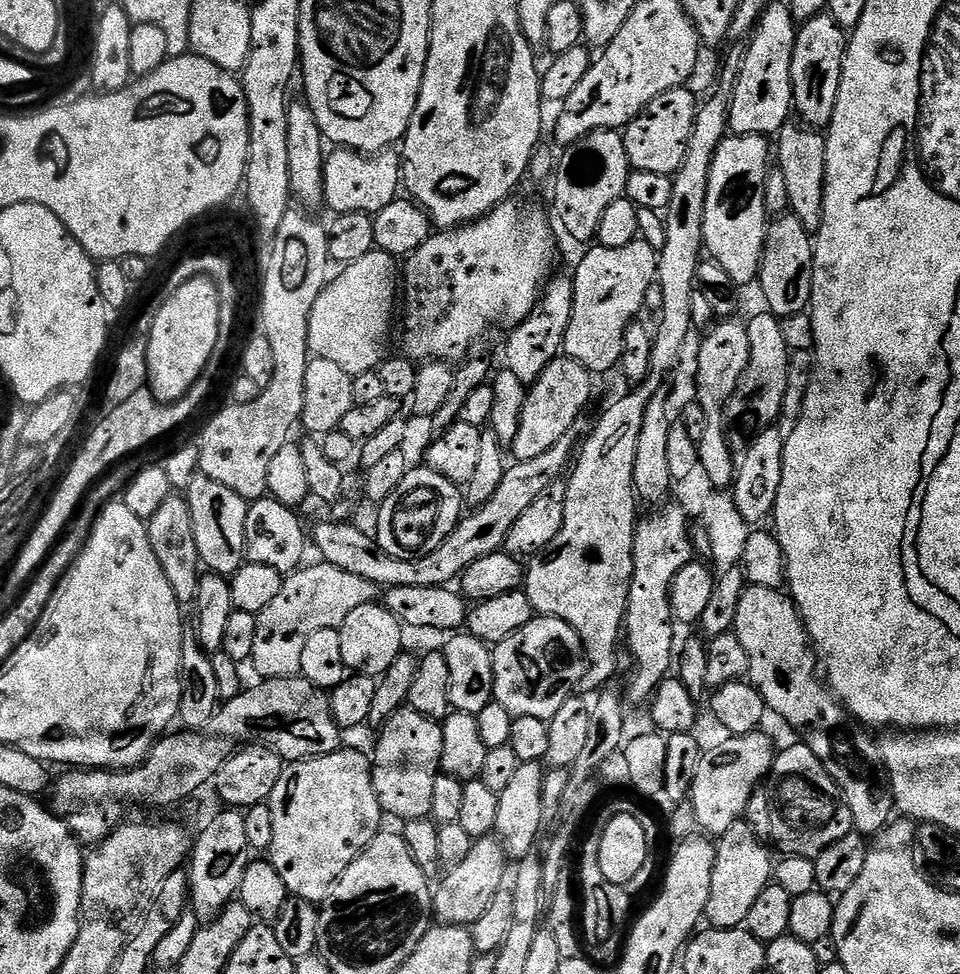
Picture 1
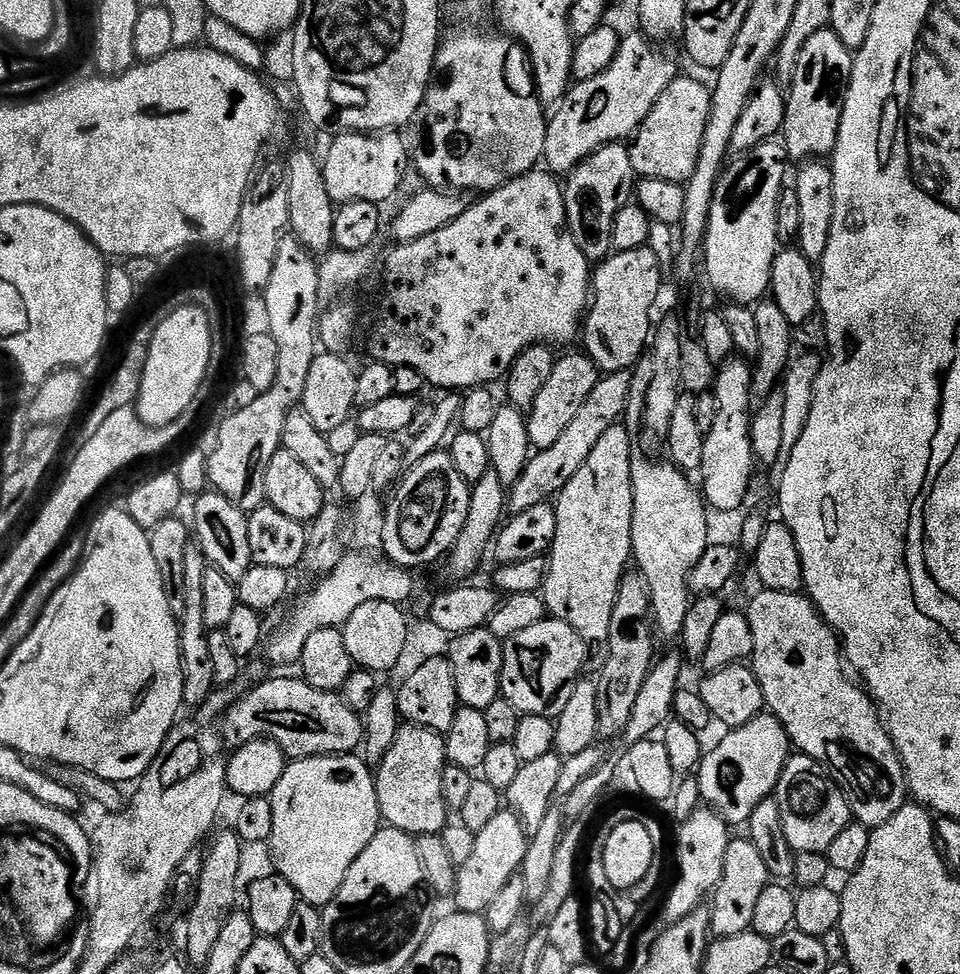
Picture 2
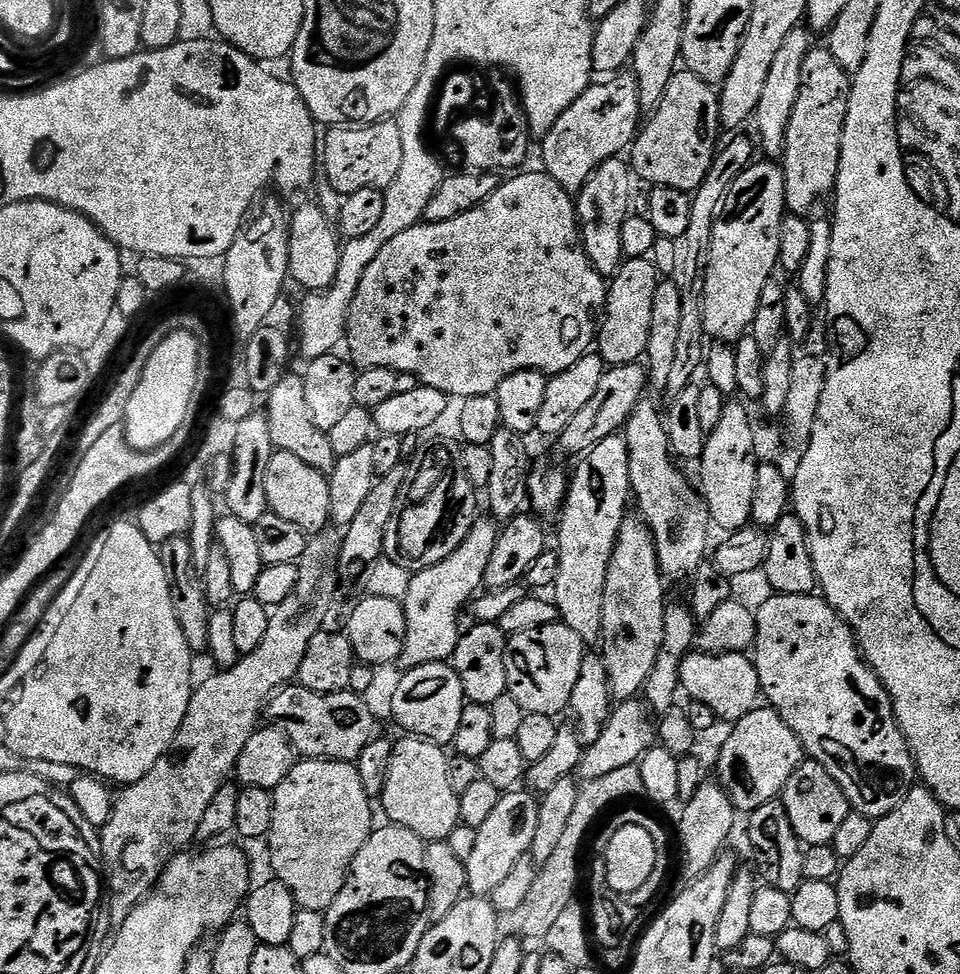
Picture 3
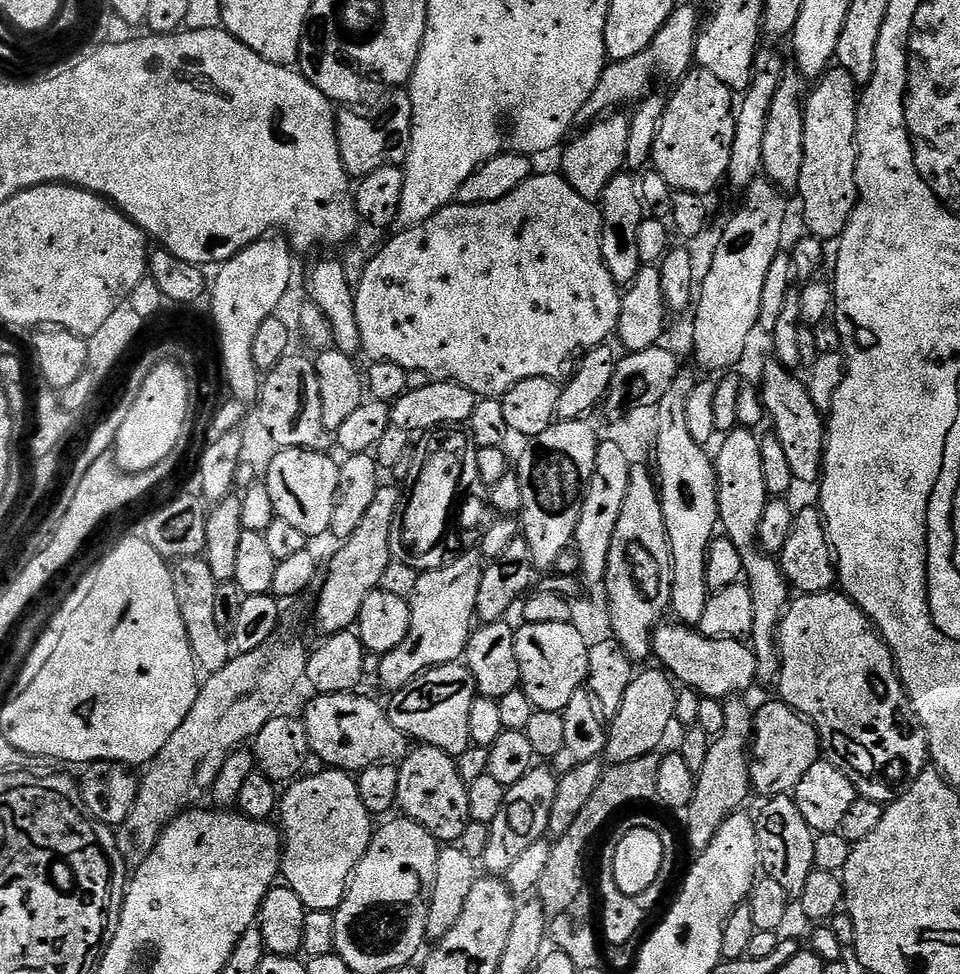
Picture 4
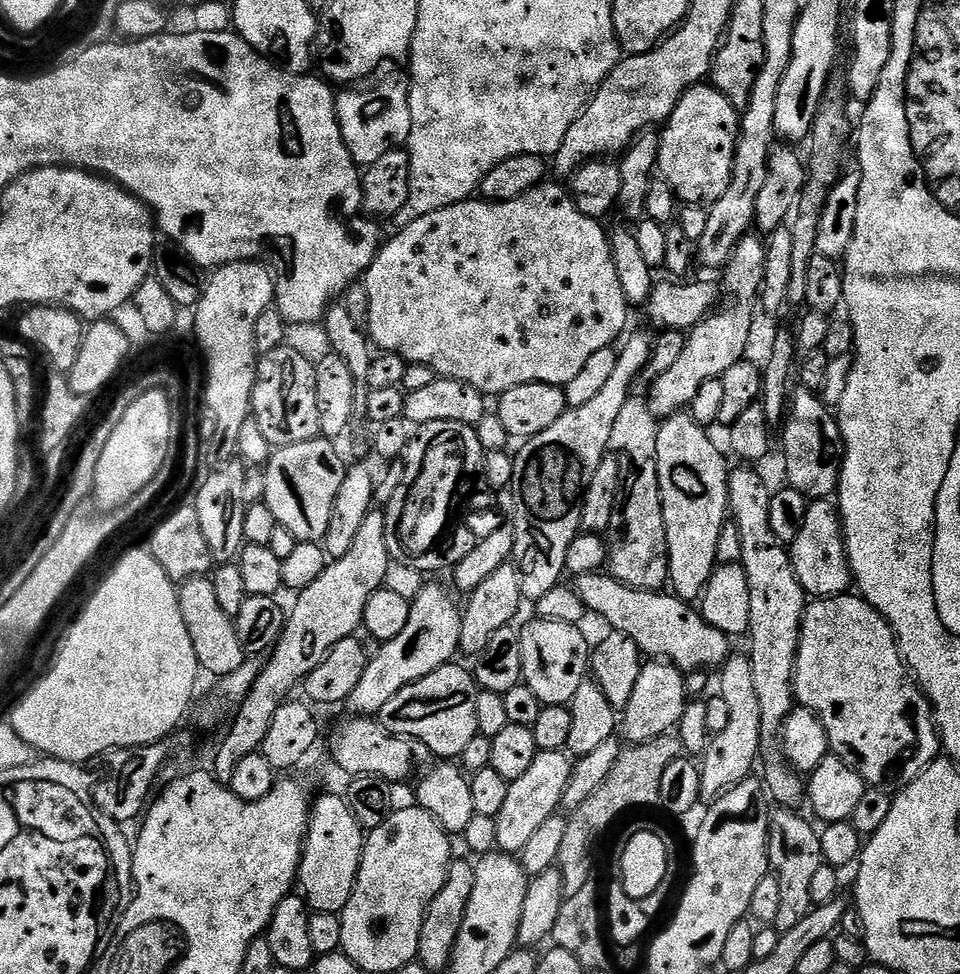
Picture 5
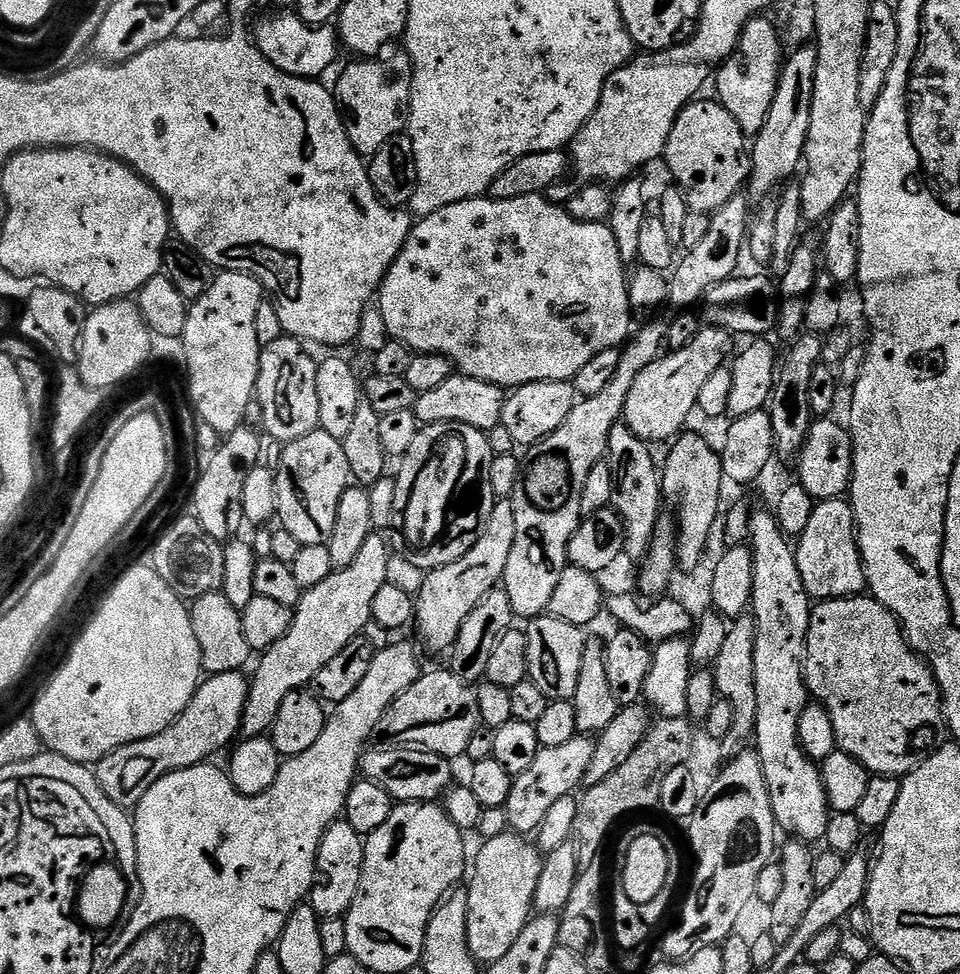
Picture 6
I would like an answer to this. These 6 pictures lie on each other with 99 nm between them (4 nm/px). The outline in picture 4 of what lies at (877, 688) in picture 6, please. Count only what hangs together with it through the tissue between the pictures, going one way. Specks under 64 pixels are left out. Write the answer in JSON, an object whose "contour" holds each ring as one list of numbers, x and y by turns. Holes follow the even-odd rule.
{"contour":[[829,590,827,592,813,592,811,594,800,594,784,609,784,615,780,617,780,630,778,633,778,647,780,649,780,671,778,673,778,685,780,684,779,699,789,704,795,712,800,713,804,719,815,726,816,733,820,739,820,750,823,759,829,760,856,788,857,797,873,800,882,805,893,804,901,794,909,788,922,774,929,763,928,739,912,710,912,704,908,701,908,692,900,681,900,673,896,670,896,662,892,659,892,652,888,649,879,632,872,626,872,621,850,597,845,596,843,591]]}

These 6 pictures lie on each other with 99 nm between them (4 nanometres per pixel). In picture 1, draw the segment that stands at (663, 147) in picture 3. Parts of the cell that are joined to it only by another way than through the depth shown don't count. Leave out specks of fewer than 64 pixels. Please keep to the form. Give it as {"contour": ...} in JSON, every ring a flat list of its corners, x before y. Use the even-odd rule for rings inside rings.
{"contour":[[685,86,658,94,658,98,654,98,654,102,643,108,623,129,626,158,632,168,651,170,667,176,672,176,680,169,686,158,686,146,690,146,690,134,694,134,698,111,698,99,690,89]]}

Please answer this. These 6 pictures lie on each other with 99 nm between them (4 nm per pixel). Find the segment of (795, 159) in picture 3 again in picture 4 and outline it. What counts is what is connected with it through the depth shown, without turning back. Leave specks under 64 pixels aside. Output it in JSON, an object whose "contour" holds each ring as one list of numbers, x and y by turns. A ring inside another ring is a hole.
{"contour":[[839,66,829,67,823,76,815,81,816,84,811,85,810,91,807,93,806,99,803,101,804,110,804,153,802,154,802,172,798,178,798,186,795,191,800,195,800,200,804,203,804,224,807,235,818,238,825,242,839,241,840,235,846,230,848,219,852,213,852,207,856,204,856,110,858,107,858,85,854,82,854,78,850,78,850,74]]}

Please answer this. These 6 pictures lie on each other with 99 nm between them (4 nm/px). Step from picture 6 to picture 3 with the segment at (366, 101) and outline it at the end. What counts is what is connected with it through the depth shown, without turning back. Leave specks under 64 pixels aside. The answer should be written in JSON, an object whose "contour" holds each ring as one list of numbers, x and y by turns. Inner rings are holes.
{"contour":[[395,119,377,120,375,124,332,126,322,136,322,172,328,175,328,184,346,197,354,190,386,189,398,170,402,170,402,134]]}

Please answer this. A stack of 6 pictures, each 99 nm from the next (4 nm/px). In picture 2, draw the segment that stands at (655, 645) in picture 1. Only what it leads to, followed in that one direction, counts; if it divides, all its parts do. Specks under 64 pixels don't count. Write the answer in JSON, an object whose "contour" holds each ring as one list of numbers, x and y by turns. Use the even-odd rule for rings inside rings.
{"contour":[[636,450,630,462,632,483,632,560,643,576,650,602,654,628,661,637,679,637,686,623,686,610,690,610,693,595,688,579,698,566,698,558,708,549,706,501,691,484,689,477,675,464,664,458,653,458,647,451]]}

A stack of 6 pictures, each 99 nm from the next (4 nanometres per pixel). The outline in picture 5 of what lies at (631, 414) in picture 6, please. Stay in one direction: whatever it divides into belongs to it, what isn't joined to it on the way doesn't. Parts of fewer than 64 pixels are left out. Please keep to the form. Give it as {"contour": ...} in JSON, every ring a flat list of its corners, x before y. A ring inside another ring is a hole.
{"contour":[[756,234,744,236,738,242,731,258,722,269,724,275,722,288,727,295,728,292,732,295,732,301,725,306,724,312,717,311,707,316,701,324,691,329,687,333,678,362,674,362,674,366,670,366,666,374,652,381,650,385,652,393,647,394,646,401,655,417,667,418,687,409,691,405,694,394,698,394,699,388,702,387,702,382,719,380,726,370,730,370,730,366,744,359,746,338,754,315,754,301,759,297,760,286,764,283,765,247,765,241]]}

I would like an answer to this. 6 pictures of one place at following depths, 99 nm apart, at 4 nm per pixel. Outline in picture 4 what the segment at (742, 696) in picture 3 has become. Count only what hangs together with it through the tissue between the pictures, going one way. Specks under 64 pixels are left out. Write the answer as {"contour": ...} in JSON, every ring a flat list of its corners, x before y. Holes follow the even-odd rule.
{"contour":[[676,622,672,626,668,623,657,625,653,632,652,653,677,683,694,689,705,699,719,700,744,694,740,692,755,685,757,662,747,643,734,639,710,639,689,625]]}

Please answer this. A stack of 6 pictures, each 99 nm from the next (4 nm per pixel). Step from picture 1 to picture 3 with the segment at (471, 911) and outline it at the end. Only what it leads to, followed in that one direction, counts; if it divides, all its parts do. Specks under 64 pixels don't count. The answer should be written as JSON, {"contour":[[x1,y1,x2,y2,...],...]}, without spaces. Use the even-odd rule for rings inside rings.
{"contour":[[513,790,501,795,498,807,486,818,486,822,482,822,482,826,476,829,474,851,470,854,470,858,464,861,466,874,468,875,469,893,485,898,491,897,492,892,498,890,501,882,510,875,510,870,514,870,514,865,518,862,518,858,531,853,534,833,538,830,539,810,539,799,531,791]]}

